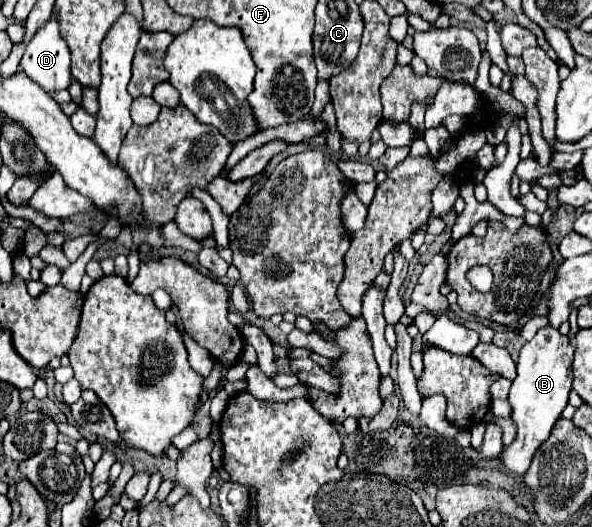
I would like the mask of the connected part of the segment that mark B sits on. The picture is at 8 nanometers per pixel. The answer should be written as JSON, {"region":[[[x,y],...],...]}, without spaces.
{"region":[[[542,328],[536,336],[524,344],[520,350],[520,360],[516,364],[516,380],[510,386],[510,406],[512,406],[512,422],[516,426],[516,438],[510,446],[504,446],[500,454],[500,462],[514,472],[516,476],[524,476],[532,462],[532,456],[540,448],[544,440],[548,440],[554,422],[560,418],[562,410],[568,404],[568,394],[572,388],[572,352],[568,336],[562,336],[554,328]]]}

